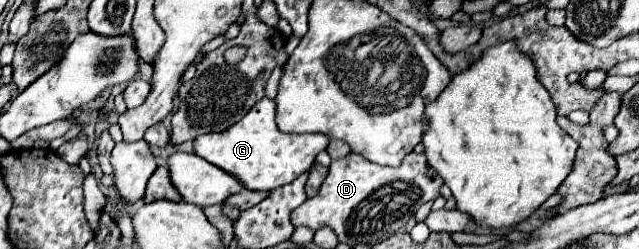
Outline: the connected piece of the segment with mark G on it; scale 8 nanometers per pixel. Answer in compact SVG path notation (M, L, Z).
M261 99L253 109L237 121L233 127L213 133L199 135L195 141L195 153L205 161L221 167L223 171L237 177L249 191L273 191L297 179L301 173L309 171L317 153L327 149L329 137L325 135L287 135L277 129L275 123L275 101Z

